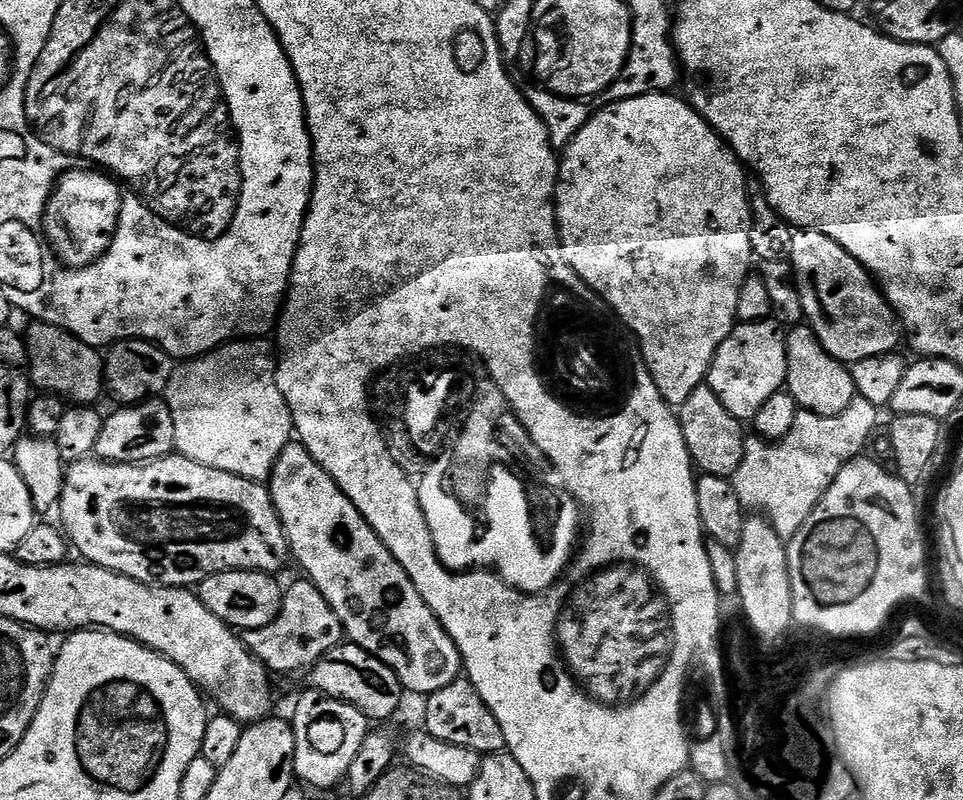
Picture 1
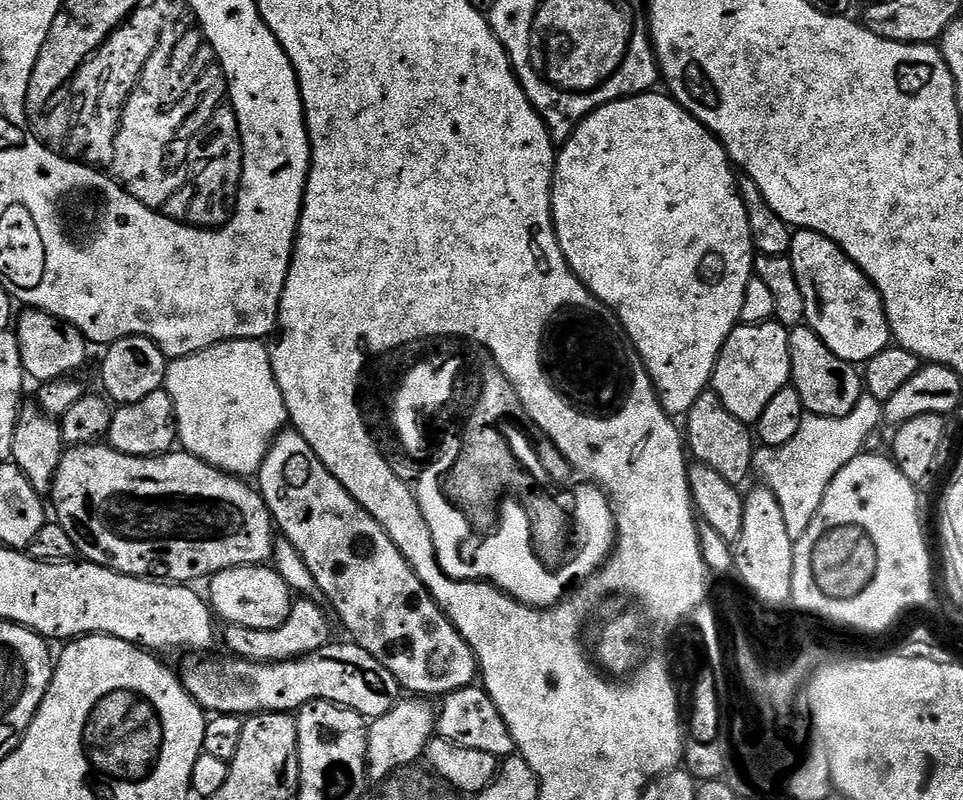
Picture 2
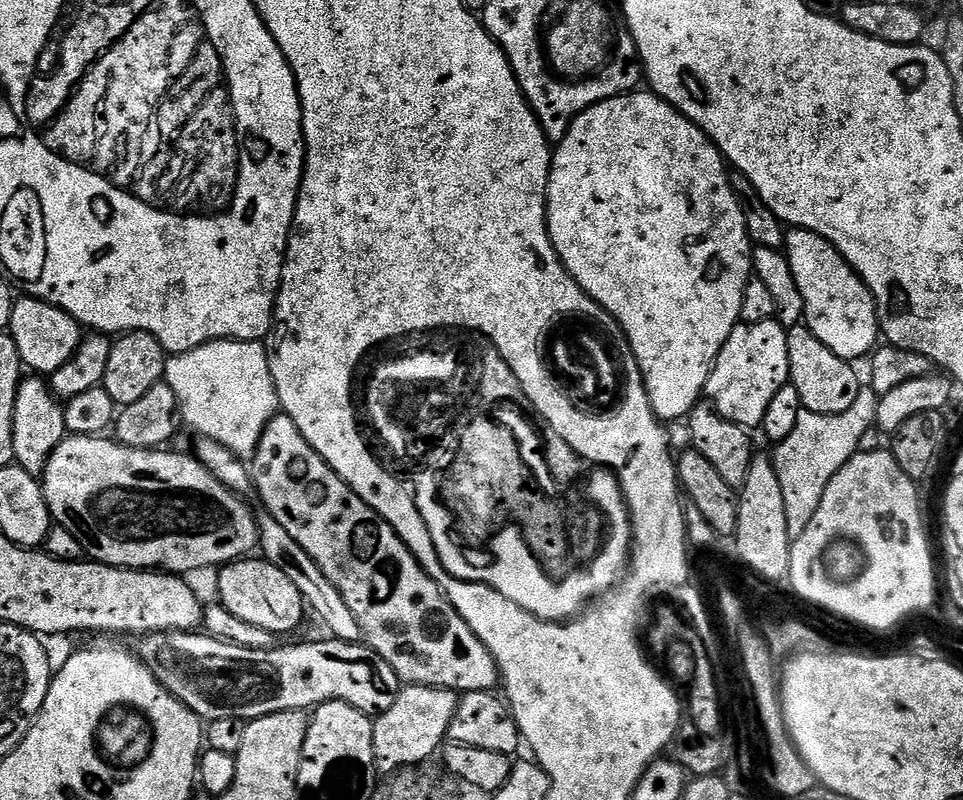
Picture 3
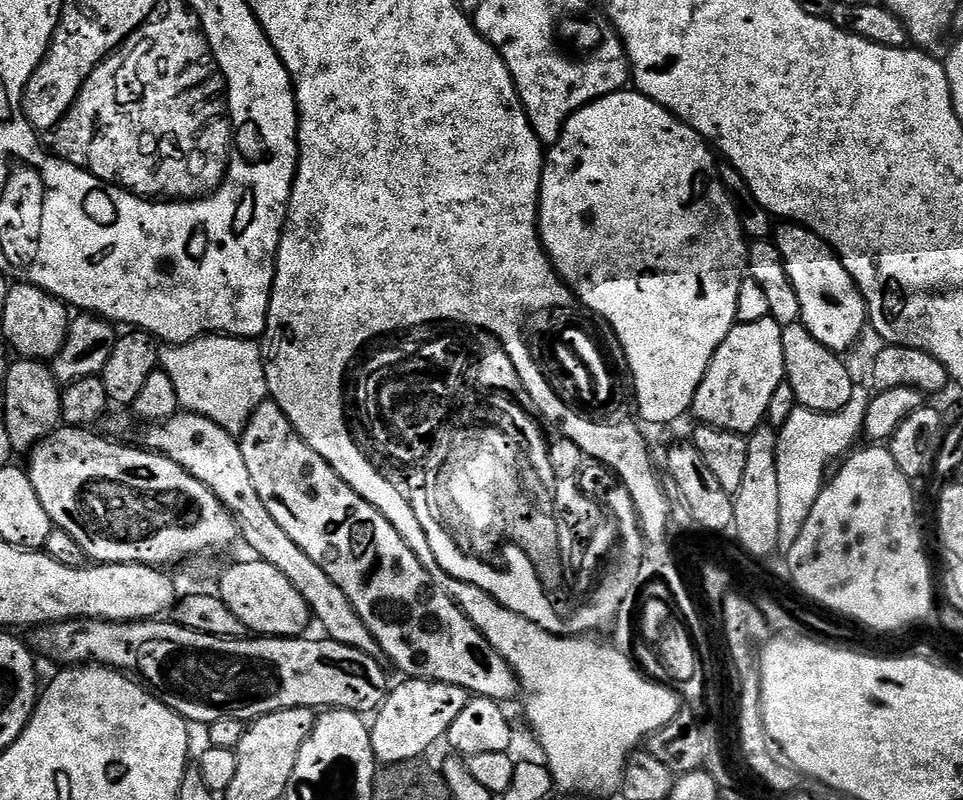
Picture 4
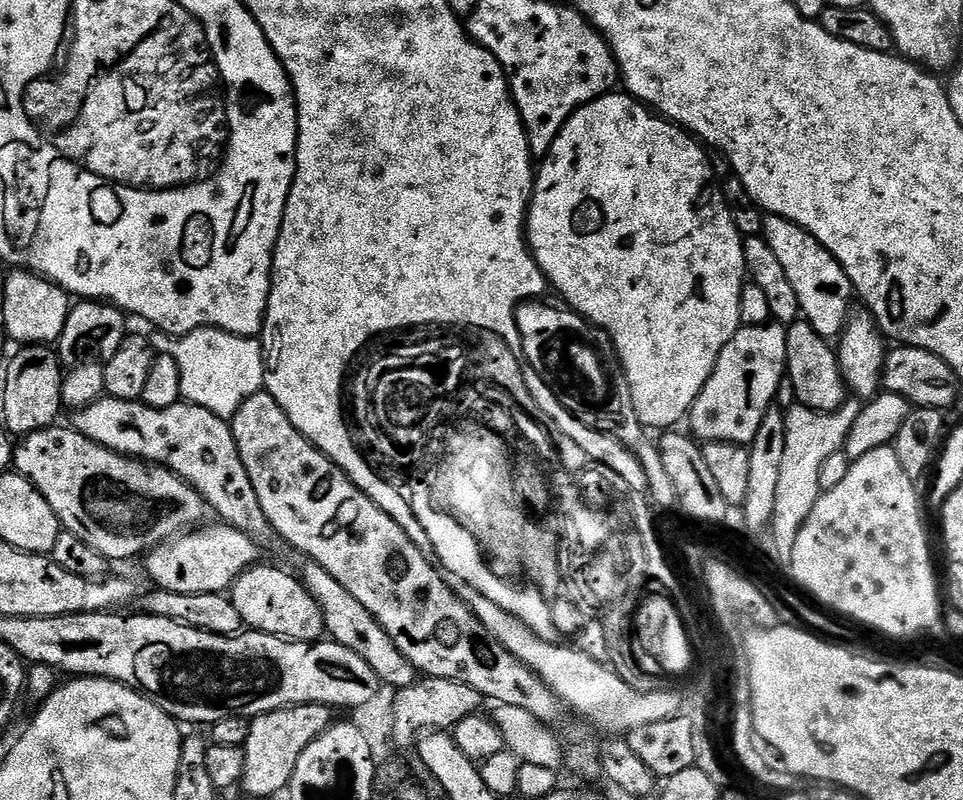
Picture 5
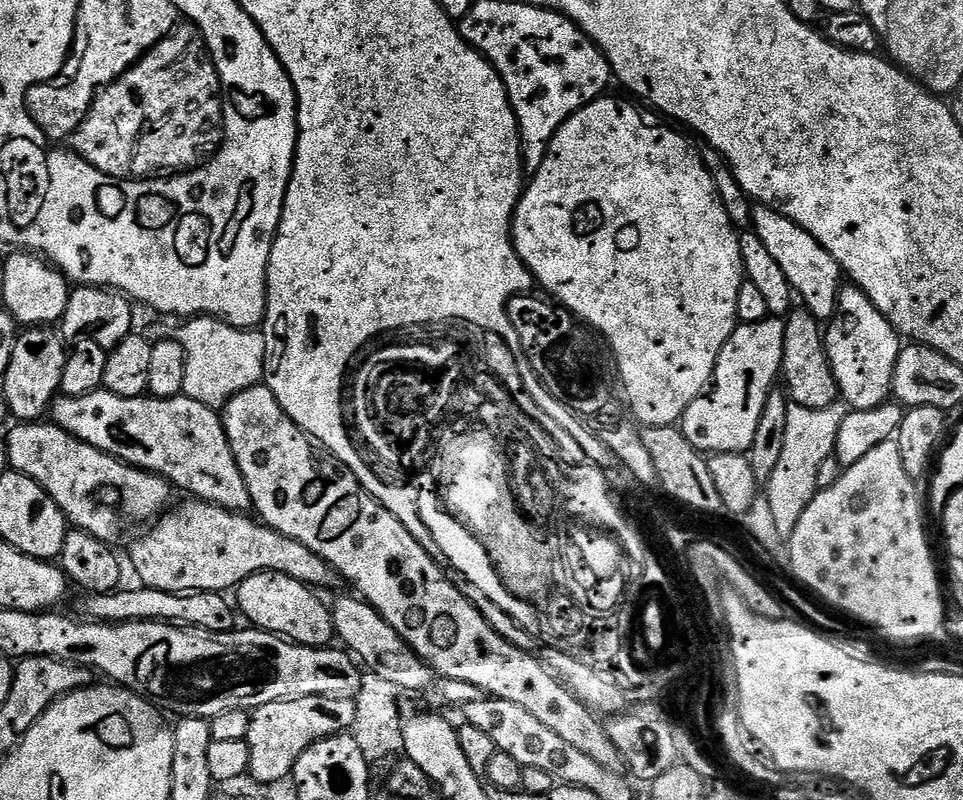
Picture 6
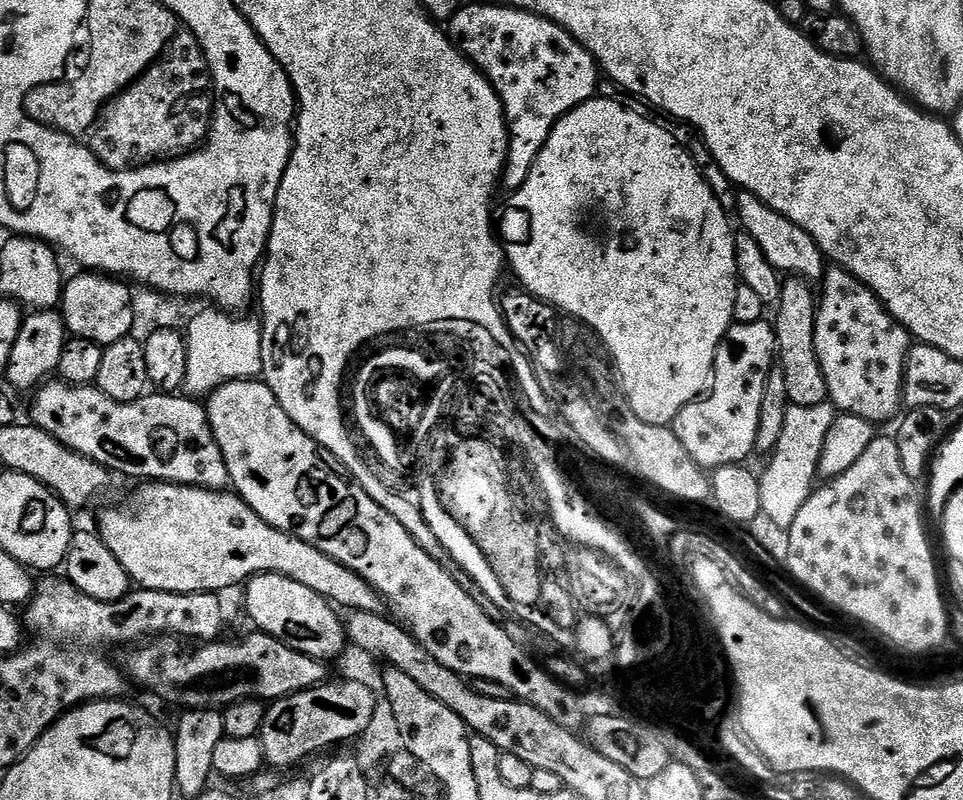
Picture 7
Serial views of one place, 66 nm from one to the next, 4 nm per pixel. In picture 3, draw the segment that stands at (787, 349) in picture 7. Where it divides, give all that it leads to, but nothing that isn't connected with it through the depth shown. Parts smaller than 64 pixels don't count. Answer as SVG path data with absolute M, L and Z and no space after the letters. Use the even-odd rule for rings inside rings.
M803 323L788 329L788 357L790 388L796 391L803 411L837 416L854 406L854 398L858 398L862 387L859 374L852 369L855 367L838 358L838 354L834 354L834 350L830 350L830 346L822 343Z

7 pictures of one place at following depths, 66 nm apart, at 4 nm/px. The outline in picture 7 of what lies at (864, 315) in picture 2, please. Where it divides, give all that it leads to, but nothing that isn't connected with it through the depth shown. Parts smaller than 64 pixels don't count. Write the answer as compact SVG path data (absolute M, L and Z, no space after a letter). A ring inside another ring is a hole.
M741 191L739 193L734 216L738 224L738 219L740 219L739 227L748 232L750 238L758 242L758 246L762 246L762 254L766 254L766 258L774 265L777 272L791 274L793 277L803 278L809 282L823 281L826 257L816 244L816 240L810 238L810 234L806 234L802 226L790 222L790 218L778 214L778 210L763 204L752 192Z

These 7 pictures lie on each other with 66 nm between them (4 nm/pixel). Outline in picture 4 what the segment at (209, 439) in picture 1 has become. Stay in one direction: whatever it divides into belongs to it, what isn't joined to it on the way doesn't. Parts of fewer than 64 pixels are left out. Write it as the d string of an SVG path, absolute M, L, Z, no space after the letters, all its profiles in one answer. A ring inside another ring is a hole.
M213 334L199 336L188 344L164 344L159 349L159 367L174 382L174 390L178 390L178 402L185 412L193 412L233 434L243 433L248 419L258 410L258 406L269 399L268 383L264 373L265 353L256 340L246 340L239 336Z

